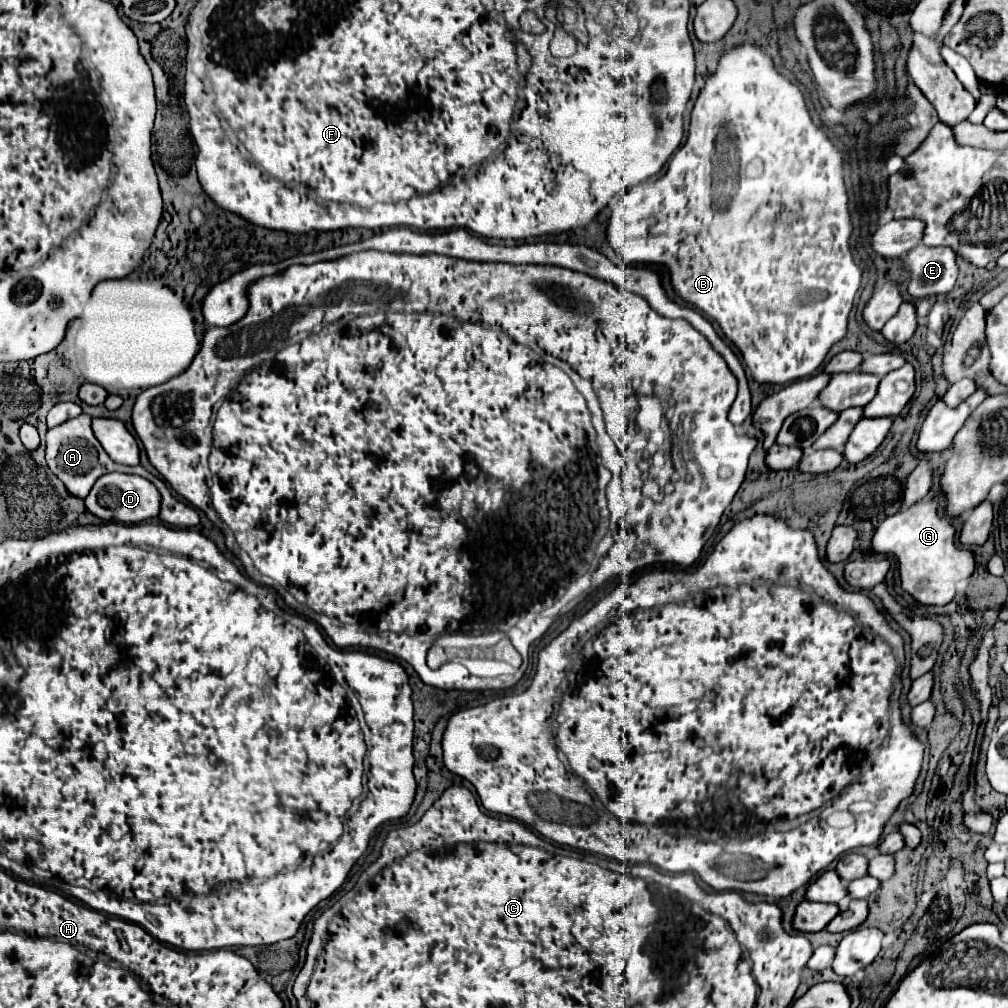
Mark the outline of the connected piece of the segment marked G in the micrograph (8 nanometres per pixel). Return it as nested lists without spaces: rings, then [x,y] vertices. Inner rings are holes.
[[[928,497],[908,509],[886,517],[874,537],[872,549],[882,555],[894,555],[900,563],[902,589],[922,605],[946,605],[956,595],[956,585],[974,573],[974,553],[956,543],[956,527],[944,515],[938,501]]]

